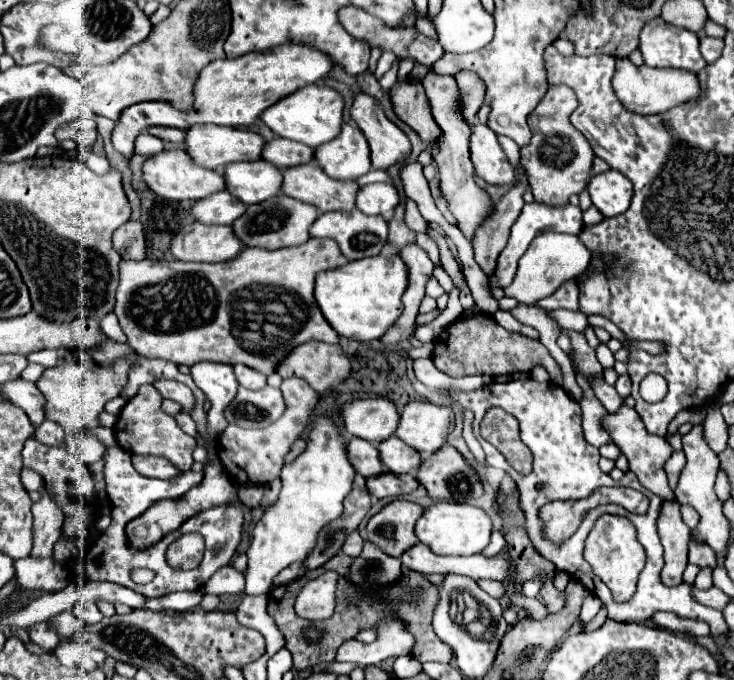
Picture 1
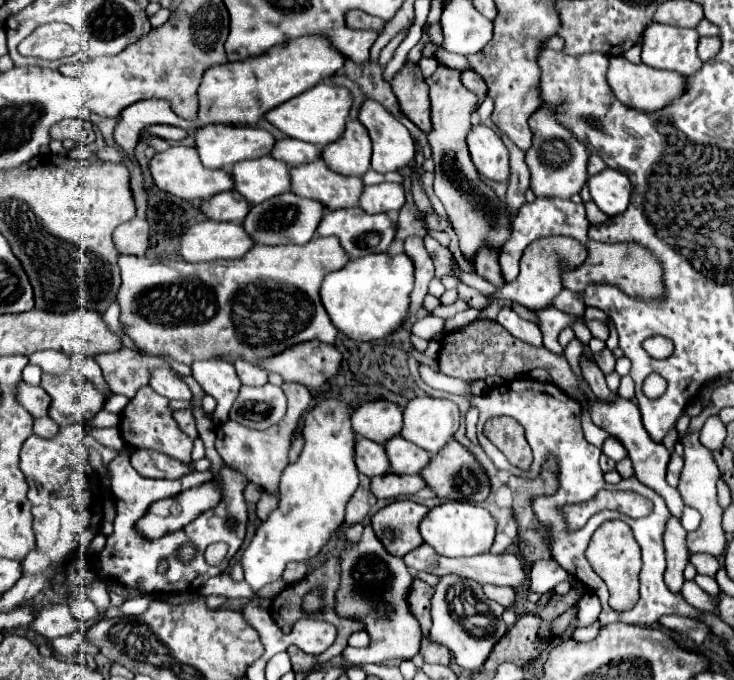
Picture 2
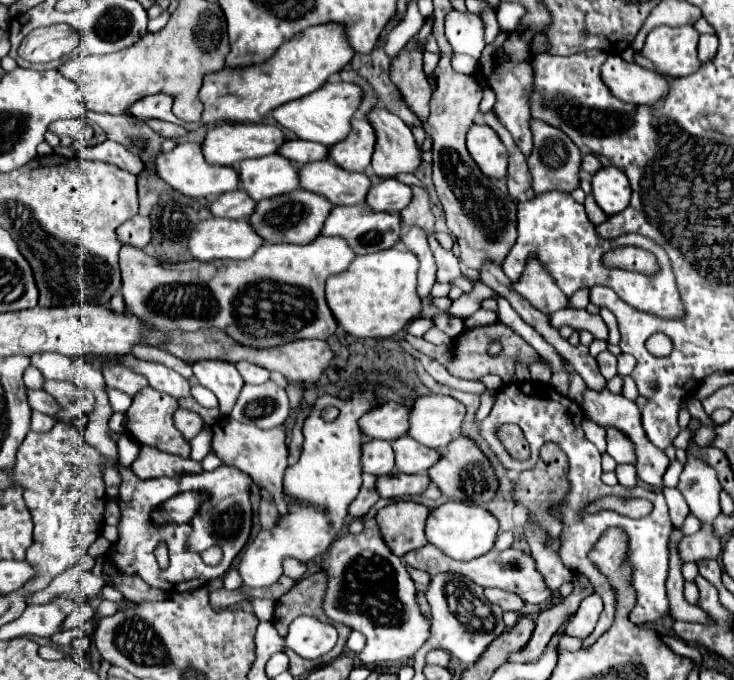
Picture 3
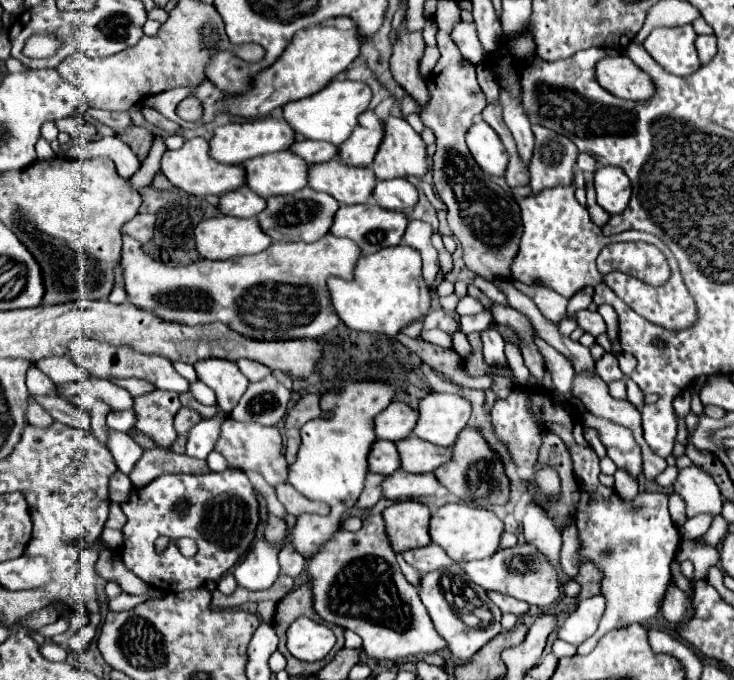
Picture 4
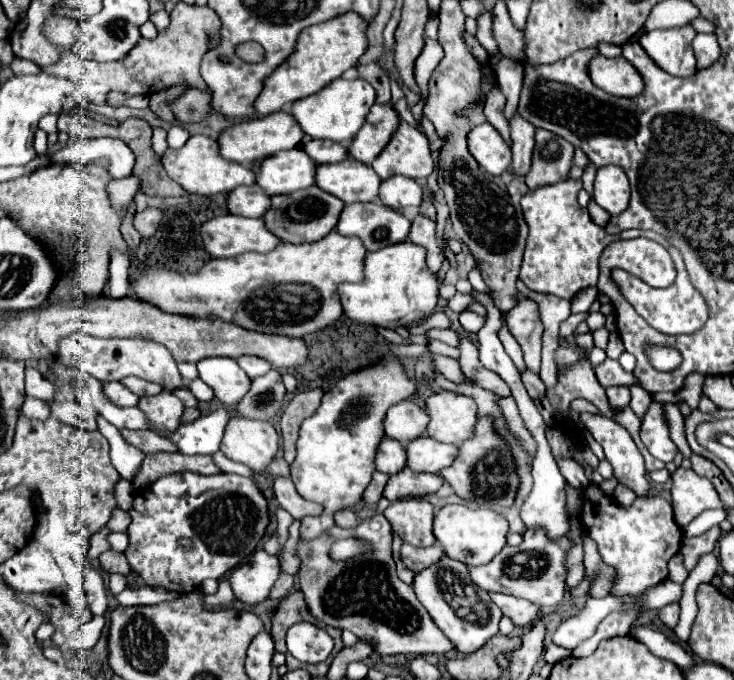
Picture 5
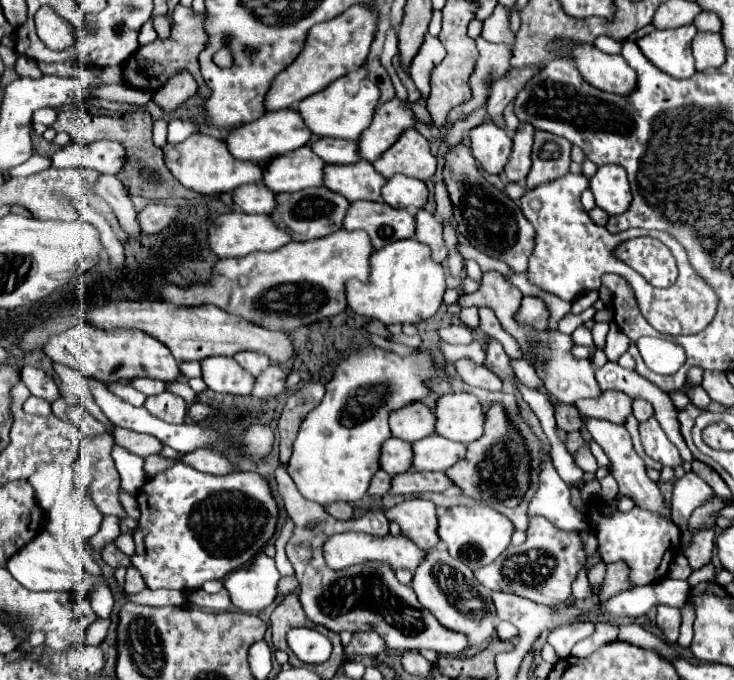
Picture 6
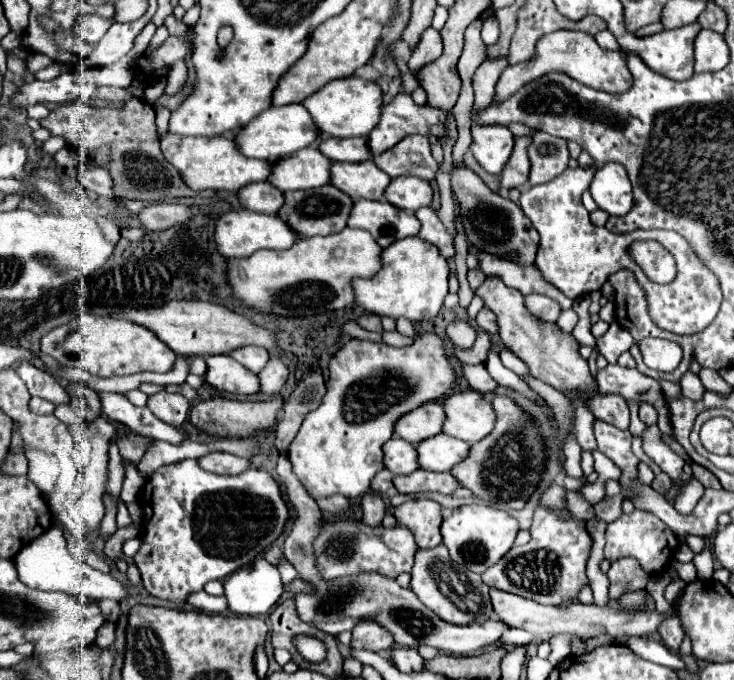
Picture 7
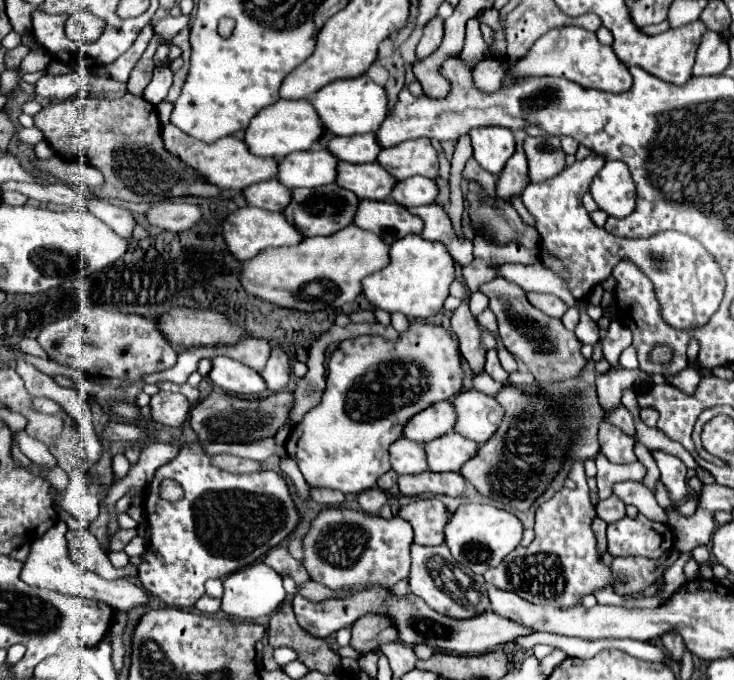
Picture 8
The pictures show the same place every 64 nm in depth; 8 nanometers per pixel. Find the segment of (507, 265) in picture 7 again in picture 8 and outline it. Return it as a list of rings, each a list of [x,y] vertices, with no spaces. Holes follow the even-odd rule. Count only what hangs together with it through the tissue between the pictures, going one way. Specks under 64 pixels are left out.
[[[536,262],[530,266],[508,264],[508,268],[504,268],[504,272],[500,274],[520,284],[526,292],[548,292],[562,298],[568,306],[576,306],[576,298],[570,294],[566,282],[556,272],[546,268],[542,262]]]

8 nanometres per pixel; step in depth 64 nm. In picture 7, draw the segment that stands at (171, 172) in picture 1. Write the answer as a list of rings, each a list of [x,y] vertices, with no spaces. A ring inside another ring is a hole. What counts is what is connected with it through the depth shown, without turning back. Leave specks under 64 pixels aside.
[[[166,132],[162,138],[162,152],[164,156],[180,168],[184,180],[188,180],[190,188],[196,190],[228,190],[236,192],[246,184],[262,182],[272,174],[272,164],[268,160],[246,158],[234,140],[228,138],[192,138]]]

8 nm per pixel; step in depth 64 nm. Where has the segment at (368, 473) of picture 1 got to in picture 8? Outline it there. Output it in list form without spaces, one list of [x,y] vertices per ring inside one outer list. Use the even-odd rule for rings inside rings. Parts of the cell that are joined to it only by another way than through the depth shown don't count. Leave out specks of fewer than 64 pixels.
[[[408,438],[392,444],[390,460],[392,460],[392,470],[396,470],[398,474],[420,474],[428,470],[424,444],[412,442]]]

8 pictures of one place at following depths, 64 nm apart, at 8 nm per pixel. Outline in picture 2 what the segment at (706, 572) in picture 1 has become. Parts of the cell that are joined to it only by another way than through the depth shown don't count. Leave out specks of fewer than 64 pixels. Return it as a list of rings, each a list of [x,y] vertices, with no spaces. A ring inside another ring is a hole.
[[[698,574],[696,578],[694,578],[694,582],[708,594],[708,596],[712,596],[712,598],[716,598],[718,596],[718,584],[716,584],[716,580],[714,578],[710,578],[710,576],[702,576],[702,574]]]

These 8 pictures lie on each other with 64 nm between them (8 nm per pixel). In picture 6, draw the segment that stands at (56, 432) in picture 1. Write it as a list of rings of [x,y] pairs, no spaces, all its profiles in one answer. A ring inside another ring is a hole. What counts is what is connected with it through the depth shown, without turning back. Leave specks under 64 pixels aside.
[[[30,396],[30,398],[24,402],[24,410],[26,410],[28,414],[40,414],[40,416],[52,414],[50,402],[46,402],[46,400],[42,400],[42,398],[34,398],[34,396]]]

